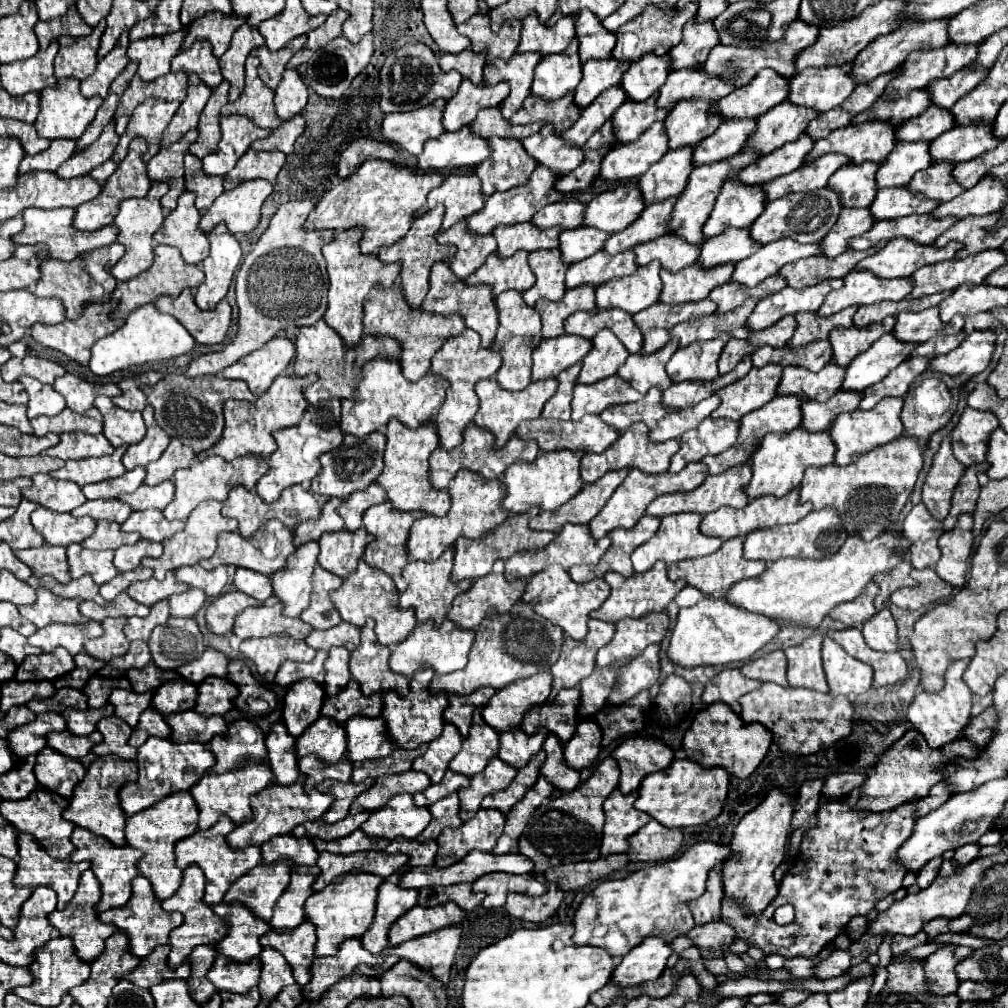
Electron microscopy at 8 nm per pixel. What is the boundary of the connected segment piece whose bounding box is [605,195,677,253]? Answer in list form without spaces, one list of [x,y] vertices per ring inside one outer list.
[[[673,195],[661,203],[647,205],[637,221],[631,223],[623,231],[619,231],[617,235],[611,235],[605,249],[609,253],[621,253],[632,249],[639,243],[665,235],[665,223],[669,223],[669,215],[673,215],[675,201],[677,201],[677,197]]]

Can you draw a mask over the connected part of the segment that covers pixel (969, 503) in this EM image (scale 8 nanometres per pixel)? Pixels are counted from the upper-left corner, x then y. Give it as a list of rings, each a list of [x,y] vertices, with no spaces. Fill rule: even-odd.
[[[979,463],[979,465],[971,465],[965,475],[961,477],[955,493],[953,493],[953,503],[951,503],[951,511],[949,517],[943,521],[945,523],[945,531],[951,531],[953,525],[957,525],[957,517],[961,513],[973,513],[973,507],[977,505],[977,497],[979,497],[979,483],[977,483],[977,473],[987,471],[989,465],[987,463]]]

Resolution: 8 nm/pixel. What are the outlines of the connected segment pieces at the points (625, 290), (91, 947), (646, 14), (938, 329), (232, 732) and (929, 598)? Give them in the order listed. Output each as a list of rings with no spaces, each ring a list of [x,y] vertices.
[[[651,261],[625,279],[611,279],[609,283],[603,283],[597,287],[597,309],[619,307],[633,315],[655,305],[661,295],[659,271],[661,263]]]
[[[87,869],[87,871],[81,875],[79,887],[77,887],[73,899],[69,901],[69,905],[67,905],[63,911],[53,911],[53,913],[49,915],[51,925],[53,925],[63,937],[71,937],[71,939],[73,939],[77,955],[79,955],[83,961],[87,961],[87,963],[91,963],[95,957],[101,955],[101,951],[105,949],[105,939],[117,931],[113,925],[105,925],[105,923],[99,921],[97,911],[95,911],[99,899],[101,899],[101,887],[99,887],[97,877],[93,875],[93,871]]]
[[[687,3],[683,9],[675,9],[675,7],[667,7],[667,9],[659,9],[659,7],[647,7],[643,11],[641,17],[625,23],[619,27],[617,31],[617,45],[613,49],[613,57],[619,61],[639,61],[645,53],[655,51],[657,55],[669,53],[671,47],[675,47],[681,41],[681,33],[683,33],[683,25],[693,19],[697,13],[697,3]]]
[[[931,307],[925,311],[903,311],[897,315],[897,325],[893,335],[903,341],[925,343],[935,335],[955,335],[965,325],[963,317],[955,317],[949,323],[943,323],[939,317],[939,307]]]
[[[238,720],[229,725],[229,731],[225,735],[217,735],[209,741],[209,749],[215,753],[217,763],[213,769],[209,769],[209,773],[225,773],[231,771],[239,765],[243,765],[243,757],[245,755],[253,755],[255,759],[267,759],[267,751],[265,751],[265,739],[259,739],[255,743],[245,743],[239,735],[241,727],[246,725],[255,725],[247,720]]]
[[[911,569],[911,577],[917,581],[915,587],[897,589],[891,595],[891,603],[901,609],[921,609],[953,593],[953,587],[939,579],[933,569]]]

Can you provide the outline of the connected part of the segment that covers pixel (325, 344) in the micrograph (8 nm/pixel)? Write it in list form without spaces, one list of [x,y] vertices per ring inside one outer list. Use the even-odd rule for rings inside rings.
[[[319,319],[311,327],[301,327],[301,333],[299,333],[295,345],[297,345],[295,375],[307,375],[311,371],[317,373],[319,383],[323,385],[323,391],[321,391],[323,401],[333,399],[333,397],[337,397],[337,399],[351,397],[355,387],[357,387],[357,379],[361,375],[361,369],[367,361],[371,361],[377,355],[397,357],[401,353],[401,347],[397,347],[397,339],[393,339],[393,337],[373,339],[373,335],[365,335],[355,347],[345,349],[343,339],[339,337],[339,333],[335,329],[331,329],[323,319]]]

